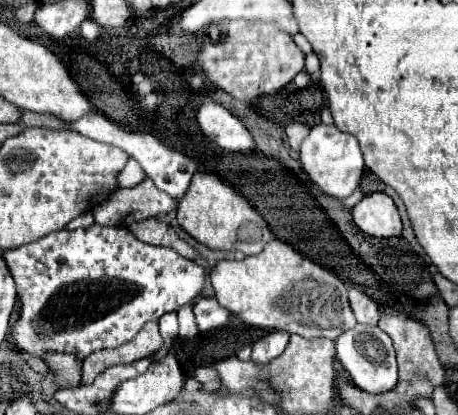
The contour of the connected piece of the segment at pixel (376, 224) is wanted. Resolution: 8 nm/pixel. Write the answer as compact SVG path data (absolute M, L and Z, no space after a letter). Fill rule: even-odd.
M375 192L371 196L365 196L359 204L351 210L355 226L375 238L393 238L401 236L401 218L397 212L395 202L385 192Z

